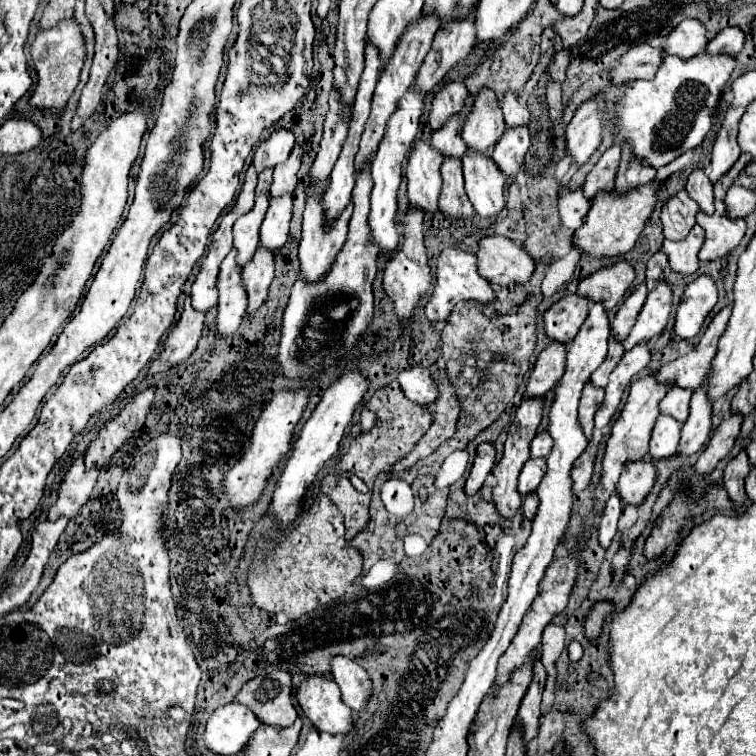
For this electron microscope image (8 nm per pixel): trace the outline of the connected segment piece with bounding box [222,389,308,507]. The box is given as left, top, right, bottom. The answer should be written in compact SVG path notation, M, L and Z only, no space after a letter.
M308 389L280 391L278 395L274 395L270 405L262 411L262 415L256 421L254 431L252 431L254 437L252 437L250 449L244 453L242 461L238 461L238 465L234 465L224 475L222 487L224 487L224 495L230 499L230 505L244 507L244 505L250 505L252 501L256 501L260 497L268 477L272 475L272 469L278 465L278 461L284 457L284 453L290 449L294 425L300 421L306 403L308 403Z

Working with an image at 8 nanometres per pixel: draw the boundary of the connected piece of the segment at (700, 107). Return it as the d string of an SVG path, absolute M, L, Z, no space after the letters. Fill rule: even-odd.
M726 27L710 41L706 53L690 59L666 55L654 79L638 79L630 83L630 89L618 101L614 111L622 139L628 139L632 143L638 157L658 169L662 165L668 165L682 153L696 149L704 141L706 133L712 127L712 117L718 109L722 89L736 67L734 55L742 51L744 41L746 33L740 27ZM708 53L732 55L710 57Z

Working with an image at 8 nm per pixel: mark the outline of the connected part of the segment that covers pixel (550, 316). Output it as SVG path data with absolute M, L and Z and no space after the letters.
M578 293L562 297L544 313L544 327L548 337L570 345L578 329L586 321L586 313L590 311L590 301L578 297Z

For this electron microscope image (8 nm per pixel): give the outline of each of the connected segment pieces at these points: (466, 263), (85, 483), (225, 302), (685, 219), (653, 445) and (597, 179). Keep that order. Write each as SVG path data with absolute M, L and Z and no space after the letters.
M450 247L450 249L444 249L436 261L436 287L434 287L434 293L428 301L428 305L424 307L426 311L426 317L436 323L436 321L446 321L446 317L450 317L454 305L458 301L478 301L482 305L488 305L488 301L494 301L496 299L496 293L490 285L490 281L486 281L480 273L478 273L478 259L476 255L468 253L468 251L462 251L460 247Z
M78 457L72 463L70 471L64 477L64 483L58 489L58 501L50 507L48 519L50 521L54 521L54 517L72 519L78 513L78 509L90 499L92 489L96 485L96 477L98 477L98 473L94 473L94 471L86 473L84 459Z
M232 249L232 253L222 261L220 265L220 275L218 275L218 315L216 315L216 333L218 337L232 337L236 331L238 331L238 325L242 323L242 317L246 315L246 291L242 287L242 281L240 281L240 273L242 269L238 269L236 261L236 251Z
M684 191L670 197L664 203L662 215L660 215L664 239L670 239L670 241L684 239L690 233L692 225L696 223L694 217L698 211L700 211L700 207Z
M660 415L654 431L652 431L652 441L650 441L650 451L648 455L654 459L666 459L672 457L678 449L678 439L680 439L680 427L682 423Z
M612 145L588 173L584 181L584 195L592 199L598 191L610 189L614 185L618 167L620 167L620 145Z

